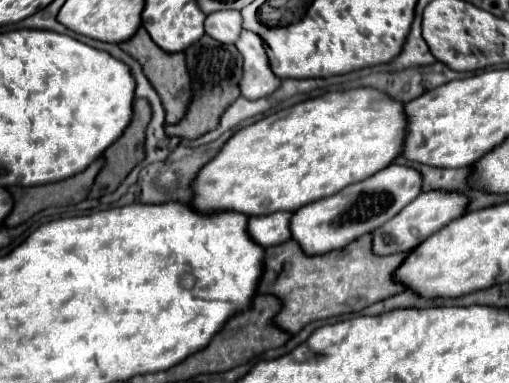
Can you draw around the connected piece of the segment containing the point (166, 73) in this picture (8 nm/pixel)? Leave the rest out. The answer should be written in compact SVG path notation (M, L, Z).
M138 28L138 32L120 44L122 50L126 50L130 56L138 58L144 66L144 74L148 76L148 80L152 82L152 86L156 88L156 92L160 94L162 102L164 102L164 108L166 108L166 124L176 124L184 118L186 114L186 106L190 106L190 98L194 98L192 94L192 78L188 74L188 68L186 68L186 56L184 52L178 52L178 54L168 54L164 52L160 46L156 46L150 38L150 34L144 30L144 28Z

